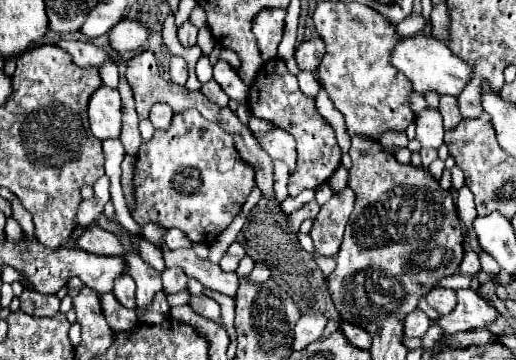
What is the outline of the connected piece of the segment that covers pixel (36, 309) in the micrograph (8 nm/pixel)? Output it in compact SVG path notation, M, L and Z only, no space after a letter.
M23 291L21 297L21 311L33 317L53 317L59 311L59 297L57 295L39 295L37 291Z

